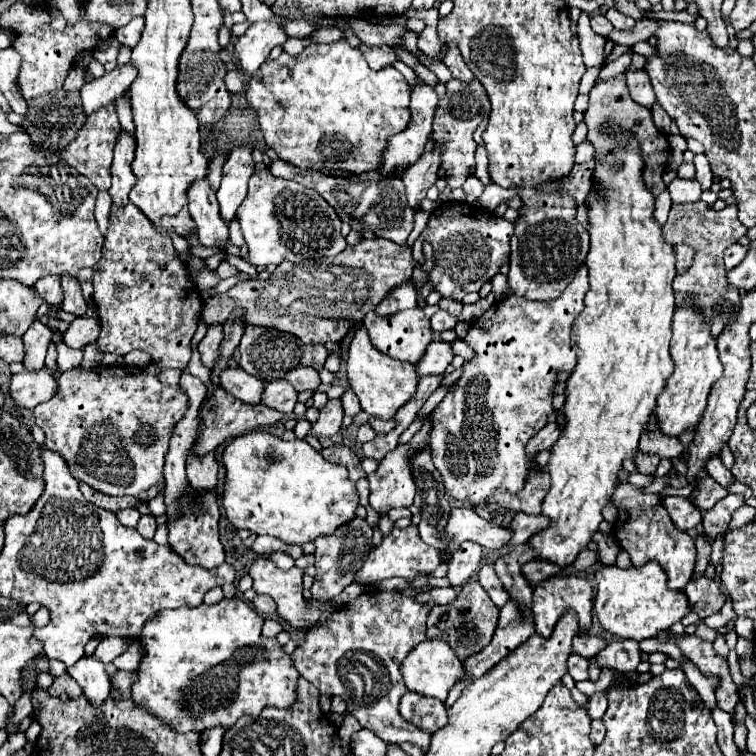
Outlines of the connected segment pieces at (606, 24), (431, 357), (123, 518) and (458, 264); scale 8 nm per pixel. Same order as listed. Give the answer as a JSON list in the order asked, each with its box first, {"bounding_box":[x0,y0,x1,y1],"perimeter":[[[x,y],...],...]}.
[{"bounding_box":[590,15,614,37],"perimeter":[[[594,15],[594,17],[590,19],[590,23],[592,23],[594,33],[598,33],[598,35],[602,35],[602,37],[608,37],[608,35],[614,31],[612,23],[610,23],[604,15]]]},{"bounding_box":[414,341,454,377],"perimeter":[[[432,341],[426,347],[426,351],[420,357],[420,361],[414,365],[418,377],[424,377],[424,375],[442,375],[446,371],[446,367],[452,363],[452,357],[454,357],[454,353],[452,353],[450,343]]]},{"bounding_box":[116,509,140,527],"perimeter":[[[122,509],[122,511],[116,513],[116,517],[120,519],[122,525],[126,525],[126,527],[136,527],[136,523],[138,523],[138,519],[140,519],[140,513],[138,513],[138,509]]]},{"bounding_box":[418,201,514,301],"perimeter":[[[450,201],[450,205],[436,209],[418,237],[422,243],[426,241],[434,249],[434,267],[428,273],[426,283],[432,283],[440,297],[450,297],[454,301],[462,301],[466,293],[480,291],[480,287],[490,281],[508,261],[512,233],[514,225],[510,221],[484,211],[478,205]]]}]

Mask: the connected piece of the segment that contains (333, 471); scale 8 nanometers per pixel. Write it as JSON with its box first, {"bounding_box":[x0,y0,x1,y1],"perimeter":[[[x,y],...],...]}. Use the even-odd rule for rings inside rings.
{"bounding_box":[222,429,358,545],"perimeter":[[[254,429],[232,439],[222,453],[222,463],[226,467],[226,485],[222,495],[222,505],[234,527],[250,529],[256,535],[272,535],[286,543],[302,545],[314,541],[318,535],[334,533],[334,529],[350,519],[358,507],[356,485],[348,479],[342,465],[330,465],[306,439],[284,441],[268,431]]]}

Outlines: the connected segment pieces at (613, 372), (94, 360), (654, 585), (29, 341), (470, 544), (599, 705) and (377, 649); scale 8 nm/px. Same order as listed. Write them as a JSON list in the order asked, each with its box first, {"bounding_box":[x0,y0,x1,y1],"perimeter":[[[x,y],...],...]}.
[{"bounding_box":[526,141,674,571],"perimeter":[[[630,141],[626,149],[614,149],[606,161],[598,163],[594,169],[600,193],[590,201],[588,209],[590,251],[586,265],[590,271],[590,289],[584,297],[586,307],[572,325],[576,367],[568,375],[564,387],[564,429],[544,465],[552,483],[542,501],[542,515],[546,515],[550,523],[526,543],[534,551],[534,559],[550,561],[558,565],[560,571],[572,567],[578,553],[592,543],[592,535],[602,523],[602,509],[618,485],[618,471],[622,469],[624,459],[634,459],[638,455],[640,435],[646,429],[646,421],[650,419],[650,413],[654,413],[656,399],[664,391],[666,379],[674,367],[668,353],[674,315],[674,247],[664,241],[660,225],[652,217],[654,195],[644,187],[642,165],[644,161],[638,155],[638,143]]]},{"bounding_box":[80,343,102,369],"perimeter":[[[94,343],[86,345],[82,351],[84,351],[84,359],[82,359],[80,367],[82,367],[82,369],[94,369],[94,367],[98,365],[98,361],[100,361],[102,353],[96,349],[96,345],[94,345]]]},{"bounding_box":[594,561,690,641],"perimeter":[[[648,561],[642,567],[628,567],[620,569],[618,565],[600,567],[594,573],[596,579],[596,597],[594,597],[594,611],[600,625],[622,639],[642,641],[648,637],[656,637],[660,631],[670,629],[678,623],[688,611],[690,605],[686,595],[666,587],[666,573],[656,561]]]},{"bounding_box":[24,317,52,371],"perimeter":[[[34,317],[32,325],[28,327],[28,331],[24,333],[24,347],[26,347],[26,357],[24,357],[24,365],[28,371],[38,371],[44,367],[44,357],[46,357],[46,349],[50,345],[52,339],[52,329],[48,325],[44,325],[38,317]]]},{"bounding_box":[448,541,482,585],"perimeter":[[[464,541],[460,543],[458,551],[452,555],[452,561],[448,565],[448,581],[450,585],[464,585],[478,569],[482,559],[482,547],[476,541]]]},{"bounding_box":[588,693,606,719],"perimeter":[[[602,693],[592,695],[588,701],[588,715],[592,719],[600,719],[604,713],[606,713],[606,695],[602,695]]]},{"bounding_box":[292,591,430,749],"perimeter":[[[400,591],[364,593],[306,633],[302,645],[292,653],[294,665],[320,693],[346,699],[348,713],[382,741],[410,741],[428,749],[430,735],[414,729],[414,725],[398,713],[400,697],[408,691],[402,681],[400,665],[416,645],[426,641],[428,611],[430,605],[416,603]]]}]

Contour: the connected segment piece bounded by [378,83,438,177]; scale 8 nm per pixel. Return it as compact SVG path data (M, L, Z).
M426 83L412 87L410 95L410 123L404 131L398 135L390 135L388 145L382 153L382 167L378 173L384 177L396 177L400 175L398 169L406 169L418 161L418 157L424 151L424 143L432 133L432 117L434 109L438 105L438 97L434 89Z

